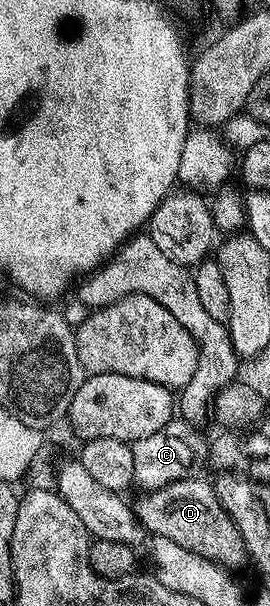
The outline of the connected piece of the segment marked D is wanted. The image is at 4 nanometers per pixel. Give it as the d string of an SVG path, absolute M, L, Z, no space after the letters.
M193 478L175 480L157 491L138 494L137 503L132 504L133 512L150 536L162 535L175 541L175 545L183 545L183 549L191 549L191 553L199 553L199 557L237 569L247 559L243 537L227 509L218 501L214 484L210 480L208 483L205 479Z

